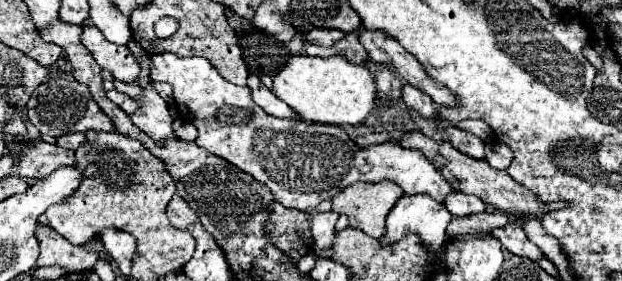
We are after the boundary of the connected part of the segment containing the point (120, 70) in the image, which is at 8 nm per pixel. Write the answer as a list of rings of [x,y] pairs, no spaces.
[[[85,20],[83,24],[81,42],[91,52],[91,56],[97,60],[97,64],[103,70],[107,70],[115,80],[135,84],[135,78],[139,76],[141,66],[131,56],[131,50],[127,46],[109,42],[91,20]]]

